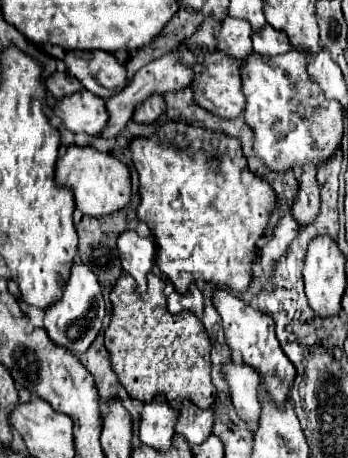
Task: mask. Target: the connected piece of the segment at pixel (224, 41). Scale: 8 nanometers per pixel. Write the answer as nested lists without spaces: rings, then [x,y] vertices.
[[[226,17],[220,31],[218,51],[226,53],[232,59],[242,59],[246,53],[252,53],[250,37],[252,37],[252,31],[246,21]]]

